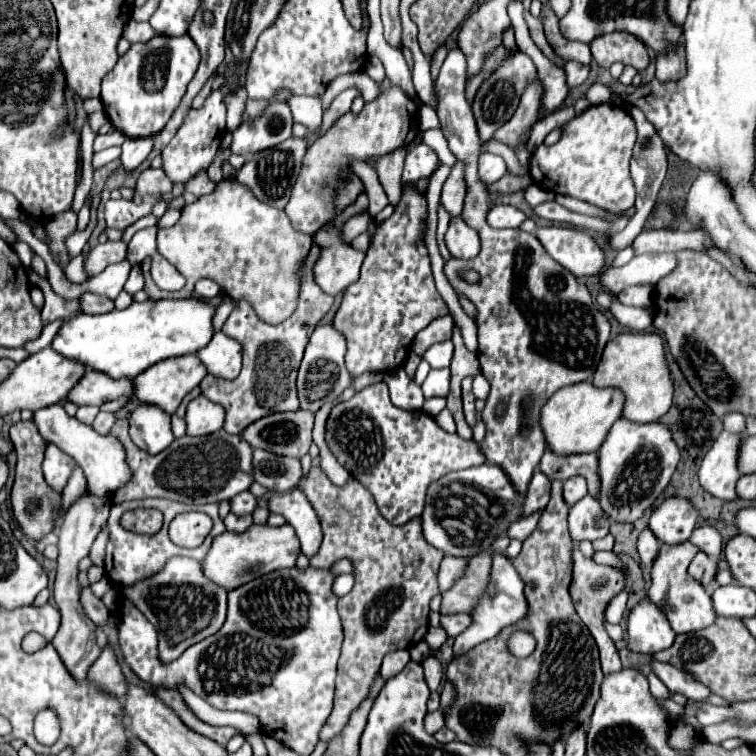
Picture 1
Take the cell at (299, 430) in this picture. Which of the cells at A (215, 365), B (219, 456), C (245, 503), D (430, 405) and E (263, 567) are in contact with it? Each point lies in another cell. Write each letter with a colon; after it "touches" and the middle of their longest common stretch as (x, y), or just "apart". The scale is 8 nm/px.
A: apart
B: touches (246, 441)
C: apart
D: apart
E: apart

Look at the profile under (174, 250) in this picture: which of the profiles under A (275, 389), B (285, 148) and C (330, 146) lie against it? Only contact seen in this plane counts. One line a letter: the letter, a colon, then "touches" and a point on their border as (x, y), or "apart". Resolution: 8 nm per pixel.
A: touches (298, 297)
B: touches (255, 195)
C: touches (293, 226)

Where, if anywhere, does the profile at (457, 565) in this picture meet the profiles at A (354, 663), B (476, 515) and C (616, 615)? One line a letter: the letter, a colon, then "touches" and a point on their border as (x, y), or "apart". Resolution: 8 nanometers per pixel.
A: touches (436, 574)
B: touches (457, 556)
C: apart

